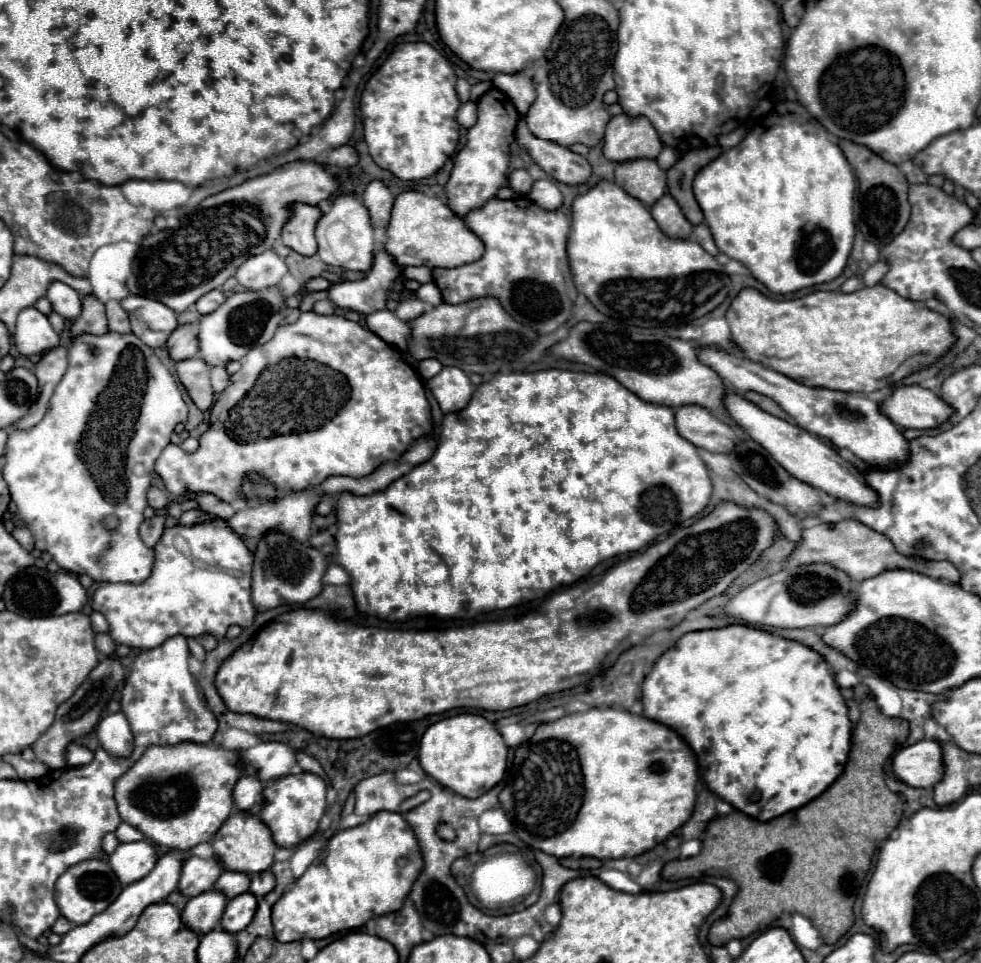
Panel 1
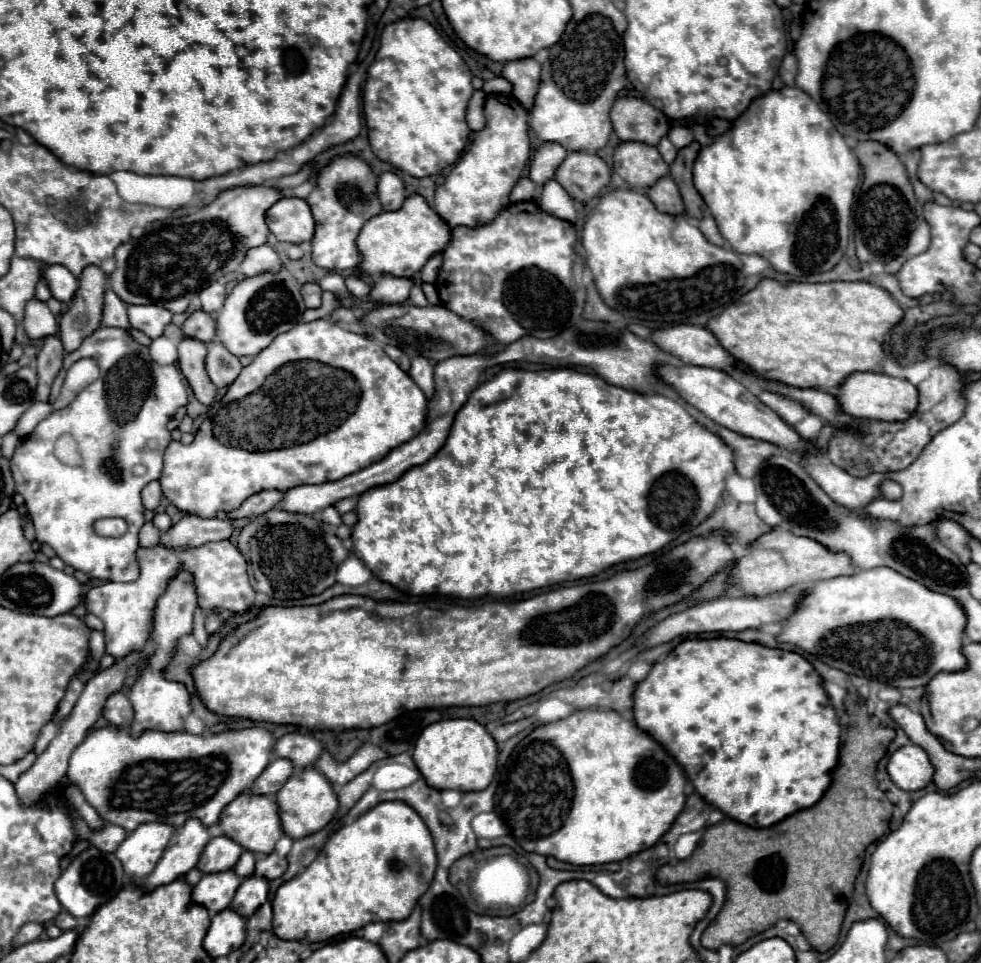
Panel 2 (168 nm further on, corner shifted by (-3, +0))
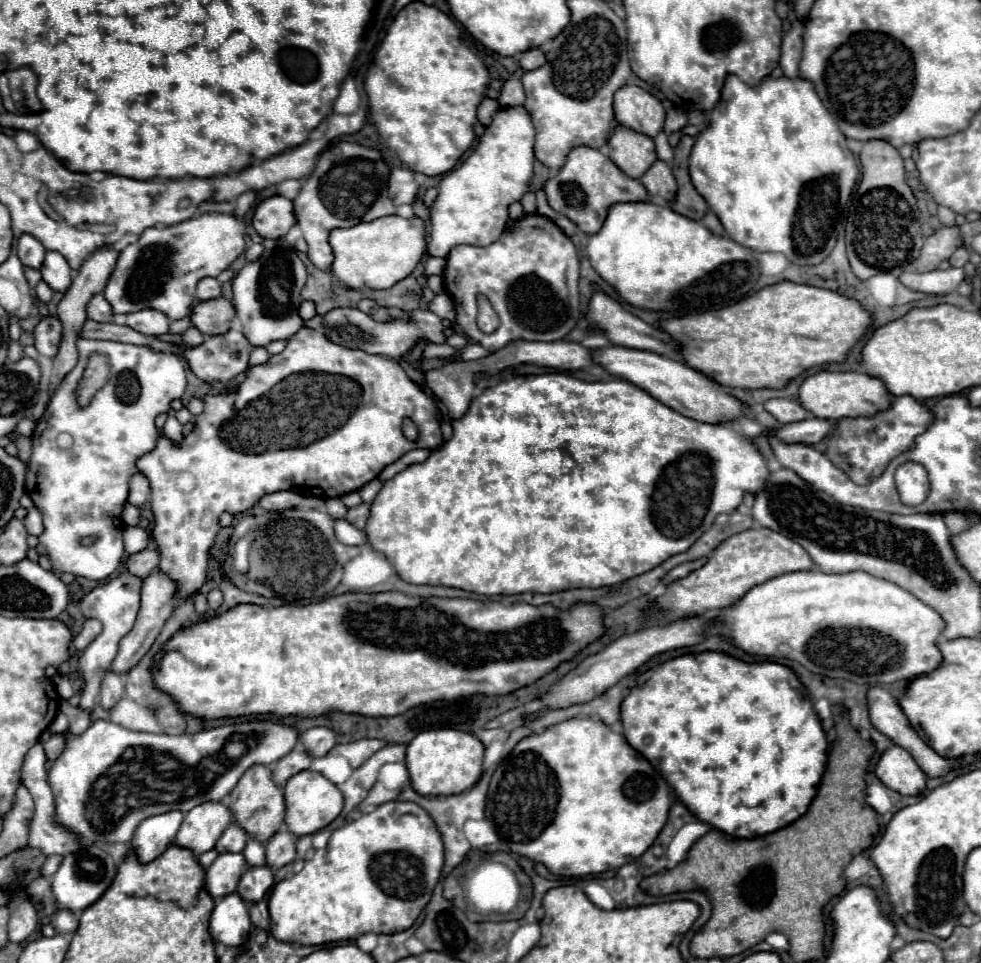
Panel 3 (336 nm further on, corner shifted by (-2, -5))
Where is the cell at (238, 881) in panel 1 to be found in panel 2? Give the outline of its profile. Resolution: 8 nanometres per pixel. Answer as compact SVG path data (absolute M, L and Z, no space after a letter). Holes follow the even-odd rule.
M244 852L238 860L238 864L234 866L234 872L240 878L250 878L250 874L254 874L254 854L252 852Z

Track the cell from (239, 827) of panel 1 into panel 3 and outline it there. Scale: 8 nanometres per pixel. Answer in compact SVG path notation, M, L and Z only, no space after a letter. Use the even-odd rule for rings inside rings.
M253 765L245 771L245 775L239 779L235 789L229 795L229 809L233 811L233 817L237 823L253 835L257 841L265 843L273 833L281 829L283 817L285 817L285 801L283 801L283 789L273 783L273 775L269 765Z

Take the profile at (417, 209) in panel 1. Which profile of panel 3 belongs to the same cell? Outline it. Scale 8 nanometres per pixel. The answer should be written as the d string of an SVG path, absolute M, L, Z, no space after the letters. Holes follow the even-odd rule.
M389 215L347 229L333 229L329 245L333 249L331 273L341 283L351 289L387 289L405 279L425 255L425 223L419 217L403 219L399 215Z

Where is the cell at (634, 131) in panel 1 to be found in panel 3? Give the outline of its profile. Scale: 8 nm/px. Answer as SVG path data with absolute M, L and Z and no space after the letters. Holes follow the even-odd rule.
M623 85L615 93L617 123L655 137L665 123L665 109L661 101L647 89L637 85Z

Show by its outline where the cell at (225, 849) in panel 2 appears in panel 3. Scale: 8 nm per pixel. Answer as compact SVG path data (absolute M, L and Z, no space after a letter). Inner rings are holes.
M231 823L231 825L223 831L223 835L219 837L215 849L217 849L219 853L225 853L225 851L239 853L239 851L243 851L245 843L247 843L247 833L245 833L237 823Z

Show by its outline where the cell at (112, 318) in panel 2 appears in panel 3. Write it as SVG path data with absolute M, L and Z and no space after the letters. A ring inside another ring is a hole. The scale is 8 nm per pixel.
M99 293L87 303L87 317L99 323L109 323L113 321L113 311L111 305L105 301L105 297Z

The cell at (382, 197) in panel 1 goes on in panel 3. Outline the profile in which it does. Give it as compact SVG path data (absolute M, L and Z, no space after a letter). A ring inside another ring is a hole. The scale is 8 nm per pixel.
M395 167L389 175L389 195L395 205L413 203L417 199L419 185L415 181L415 173L407 167Z

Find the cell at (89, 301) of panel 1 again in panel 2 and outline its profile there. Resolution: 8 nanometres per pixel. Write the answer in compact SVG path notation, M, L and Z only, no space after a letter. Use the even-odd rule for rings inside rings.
M88 266L80 276L80 288L60 318L60 340L66 352L74 352L86 336L100 328L106 292L106 276L98 266Z

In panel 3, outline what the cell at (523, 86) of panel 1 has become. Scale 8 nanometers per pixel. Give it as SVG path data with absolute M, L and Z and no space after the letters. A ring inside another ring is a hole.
M529 49L529 51L521 53L519 57L521 57L519 67L523 67L525 71L533 71L545 63L545 53L541 49Z

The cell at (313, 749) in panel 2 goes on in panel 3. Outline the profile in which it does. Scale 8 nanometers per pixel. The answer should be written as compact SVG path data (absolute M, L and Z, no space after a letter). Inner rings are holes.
M313 727L313 729L305 731L305 733L301 733L299 743L313 757L323 757L323 755L327 755L333 749L337 739L335 739L335 733L331 729L327 729L327 727Z

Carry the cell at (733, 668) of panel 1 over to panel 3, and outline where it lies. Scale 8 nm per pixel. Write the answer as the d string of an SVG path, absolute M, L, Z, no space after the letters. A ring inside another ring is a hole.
M715 651L675 657L675 659L663 663L655 669L649 669L637 677L637 685L631 689L631 693L621 703L621 723L623 723L623 735L625 735L627 743L637 753L645 755L645 759L649 759L649 763L653 763L653 767L657 767L661 771L661 775L665 775L665 781L671 785L671 789L675 791L679 801L685 803L685 807L697 819L701 819L707 825L713 825L715 829L719 829L735 839L761 837L761 835L783 829L789 823L797 821L807 811L811 799L815 797L817 785L819 785L821 775L825 771L827 739L825 739L821 721L813 711L813 703L811 703L805 687L801 685L801 681L795 677L795 673L789 667L779 665L779 663L771 663L771 661L745 663L745 661L733 659L725 653L715 653Z

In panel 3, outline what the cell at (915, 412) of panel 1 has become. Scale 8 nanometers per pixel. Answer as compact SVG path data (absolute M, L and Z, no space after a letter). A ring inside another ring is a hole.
M819 371L803 379L797 399L803 409L813 413L819 419L843 419L843 417L857 417L857 415L875 415L877 411L889 407L891 395L885 391L881 379L869 377L865 373L853 371Z

